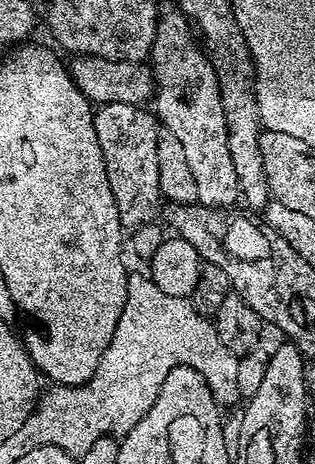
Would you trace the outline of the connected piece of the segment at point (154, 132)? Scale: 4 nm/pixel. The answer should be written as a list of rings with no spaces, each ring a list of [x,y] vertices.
[[[105,103],[94,111],[94,133],[98,135],[98,145],[102,145],[102,161],[106,161],[110,193],[114,193],[120,225],[125,229],[153,222],[162,204],[158,185],[158,141],[162,131],[155,114],[144,110],[148,109],[134,103]]]

